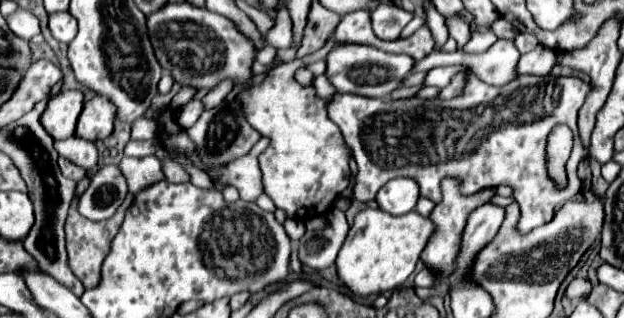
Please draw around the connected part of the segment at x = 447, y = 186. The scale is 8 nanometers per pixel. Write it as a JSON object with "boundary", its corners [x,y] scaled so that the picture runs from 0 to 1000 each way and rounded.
{"boundary":[[[720,560],[710,566],[710,629],[704,642],[697,642],[694,667],[688,673],[688,692],[697,704],[697,730],[688,748],[688,761],[675,799],[675,818],[681,824],[681,836],[691,836],[704,862],[704,887],[716,881],[720,855],[729,836],[729,799],[736,786],[736,748],[739,748],[739,730],[742,730],[742,711],[745,711],[750,676],[761,654],[782,638],[790,613],[790,594],[780,594],[756,616],[742,616],[736,604],[736,579],[729,566],[720,566]]]}

